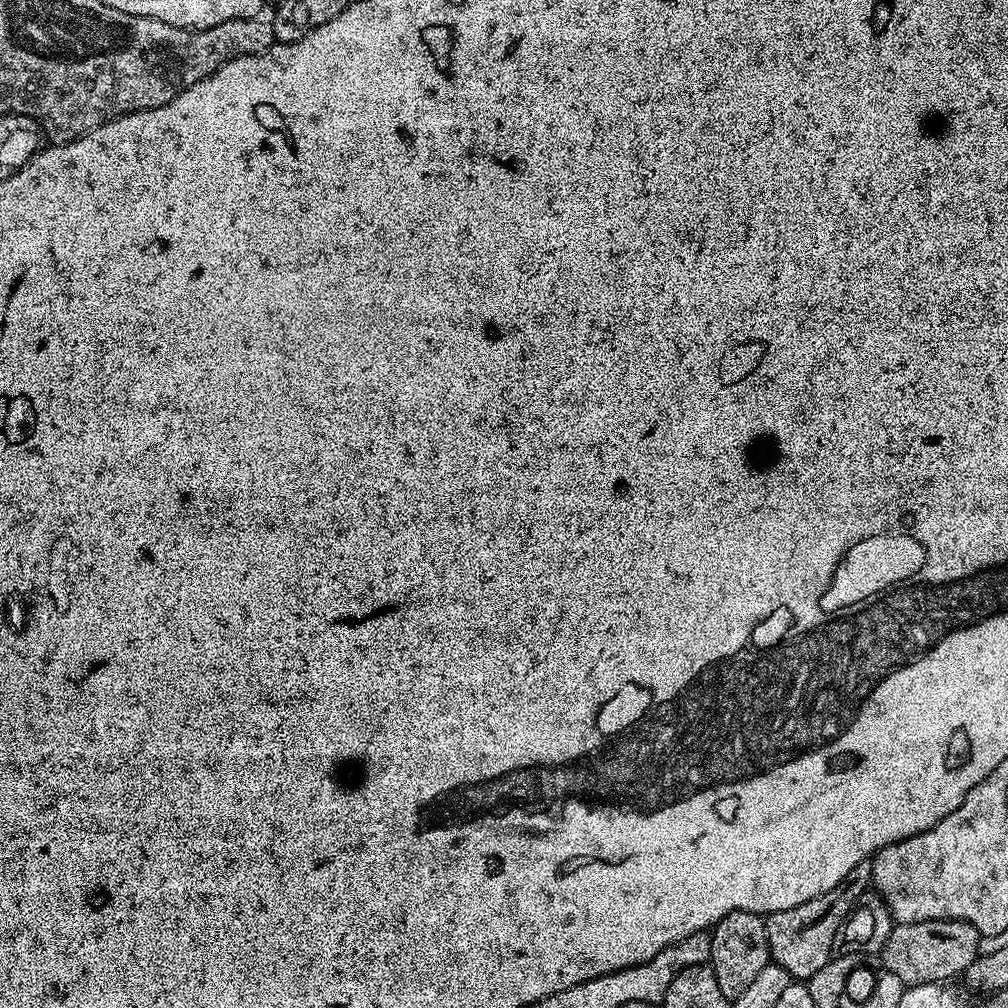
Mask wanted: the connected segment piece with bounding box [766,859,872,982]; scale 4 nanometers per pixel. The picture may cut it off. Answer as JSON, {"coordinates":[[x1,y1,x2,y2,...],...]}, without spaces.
{"coordinates":[[871,859,858,862,846,878,834,890,818,894,810,898,810,902,802,902,802,906,794,906,790,910,778,910,767,917,768,954,771,963,782,966,797,981,806,982,817,970,822,970,834,953,834,934,838,934,838,926,847,918,848,913,856,907,864,892,872,884]]}

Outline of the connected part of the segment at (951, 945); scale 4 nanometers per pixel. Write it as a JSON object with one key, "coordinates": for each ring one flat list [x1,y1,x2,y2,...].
{"coordinates":[[927,920,926,922,914,922,913,924,897,923,892,933,886,938,884,949,878,953,878,960,881,960,883,971,902,978,906,986,914,984,944,984,952,982,955,978,963,977,966,969,976,961,980,955,981,934,977,928,970,926,961,920]]}

